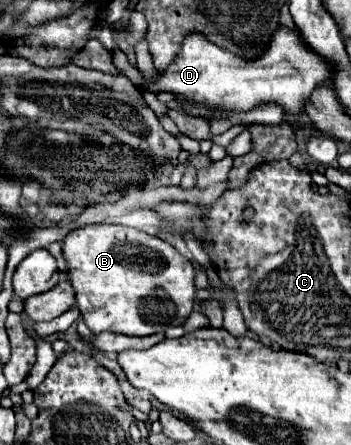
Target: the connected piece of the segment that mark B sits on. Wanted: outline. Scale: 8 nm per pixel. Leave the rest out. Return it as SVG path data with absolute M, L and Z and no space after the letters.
M91 224L69 232L63 240L67 276L75 288L75 304L93 334L115 332L125 336L151 336L169 326L181 326L193 310L195 268L175 246L159 236L117 224Z

